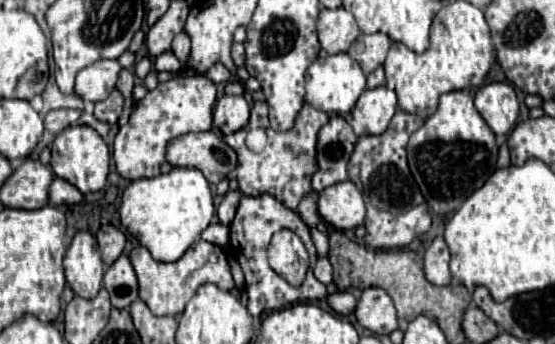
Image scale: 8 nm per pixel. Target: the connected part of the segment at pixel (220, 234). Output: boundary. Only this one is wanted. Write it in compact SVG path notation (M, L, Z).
M214 222L214 224L210 224L210 226L202 232L202 238L204 238L206 242L214 242L214 244L226 248L226 246L228 246L228 238L230 238L230 230L228 230L226 226Z

